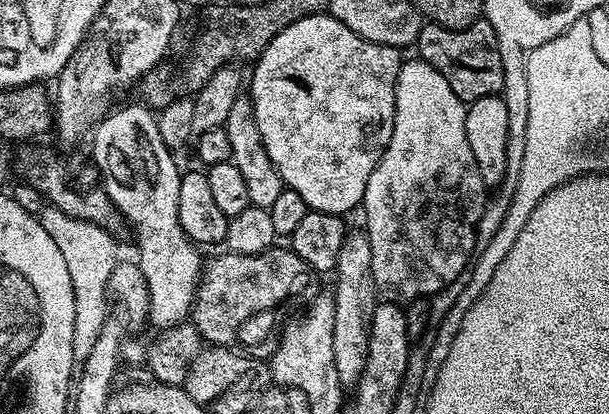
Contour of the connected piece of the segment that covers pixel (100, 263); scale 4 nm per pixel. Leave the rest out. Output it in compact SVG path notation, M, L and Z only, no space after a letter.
M52 205L44 208L39 218L43 229L55 241L55 246L63 253L67 270L71 277L71 289L75 291L75 364L79 365L91 353L95 340L103 330L103 325L111 313L109 301L111 294L109 281L111 273L119 262L117 243L114 232L106 231L104 227L95 225L91 221L83 221L63 213Z

